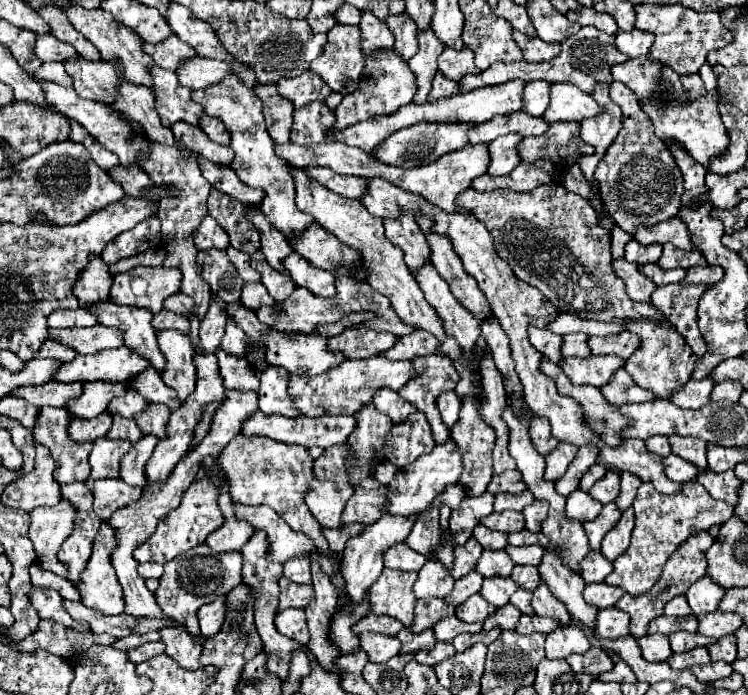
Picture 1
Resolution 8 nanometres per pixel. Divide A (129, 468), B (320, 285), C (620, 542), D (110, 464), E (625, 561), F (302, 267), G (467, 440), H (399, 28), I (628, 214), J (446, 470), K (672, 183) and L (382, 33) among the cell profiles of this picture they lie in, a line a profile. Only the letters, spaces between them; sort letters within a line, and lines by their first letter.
A
B F
C
D
E
G
H
I K
J
L

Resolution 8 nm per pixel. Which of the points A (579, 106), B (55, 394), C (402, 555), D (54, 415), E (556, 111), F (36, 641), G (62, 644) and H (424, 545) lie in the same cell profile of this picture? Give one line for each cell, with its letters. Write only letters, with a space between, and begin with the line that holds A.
A E
B
C
D
F G
H

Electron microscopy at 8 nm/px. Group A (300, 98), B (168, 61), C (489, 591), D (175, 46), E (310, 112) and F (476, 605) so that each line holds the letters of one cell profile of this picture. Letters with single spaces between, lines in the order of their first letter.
A
B D
C
E
F

